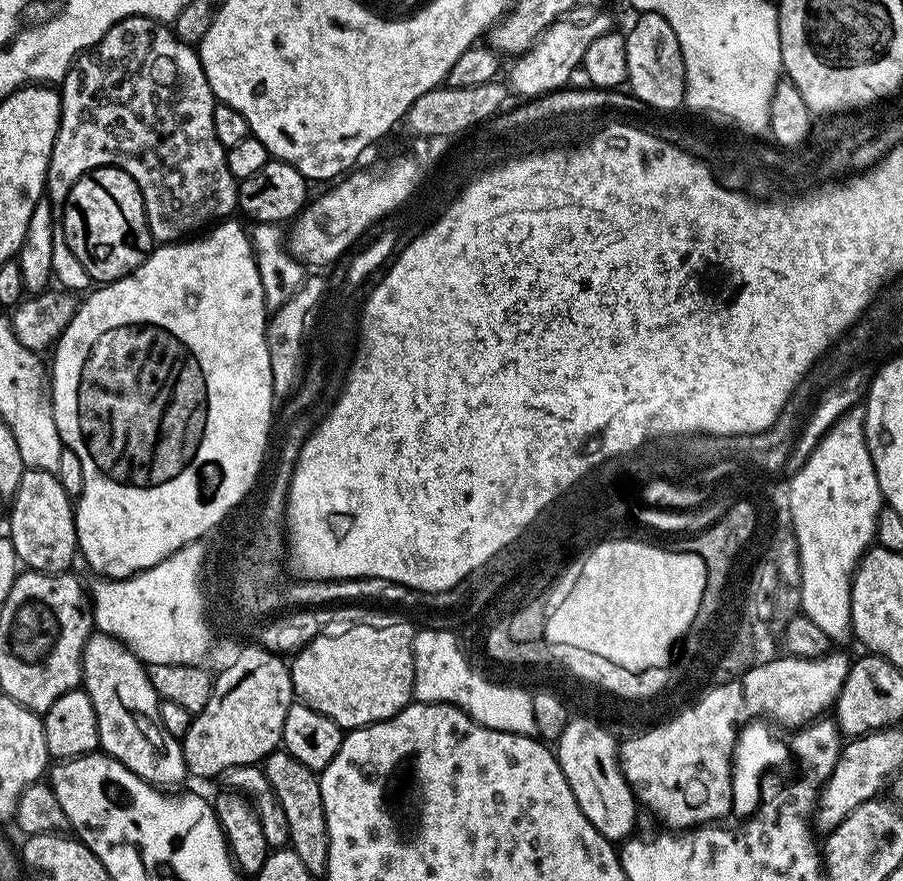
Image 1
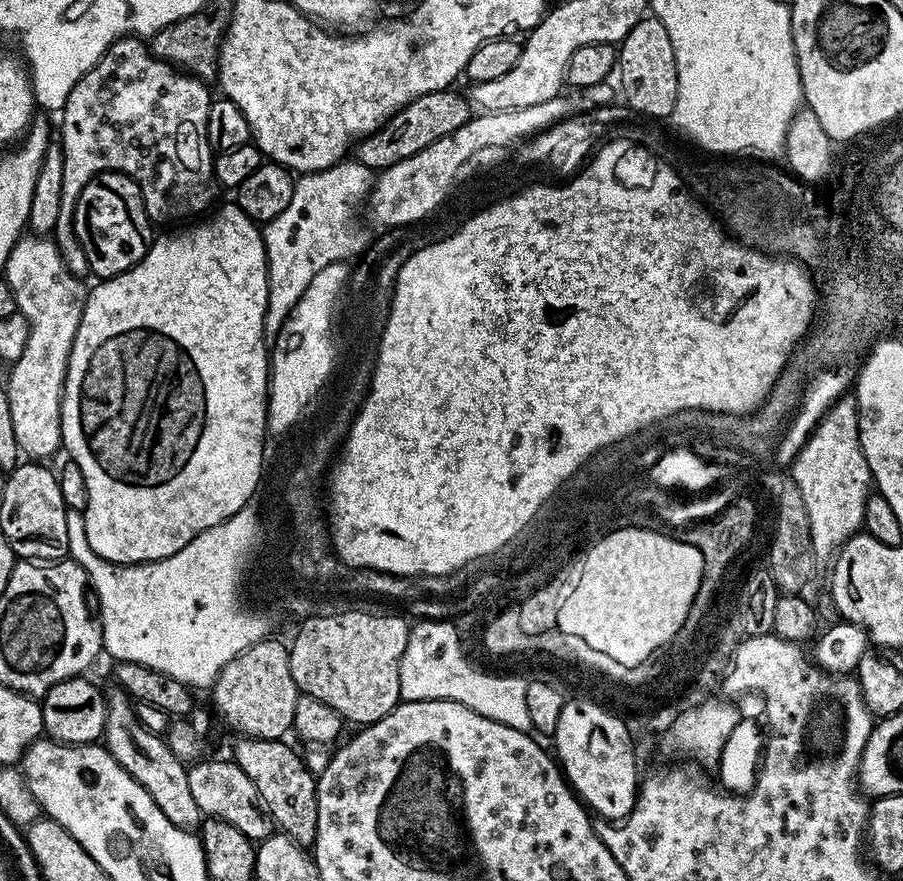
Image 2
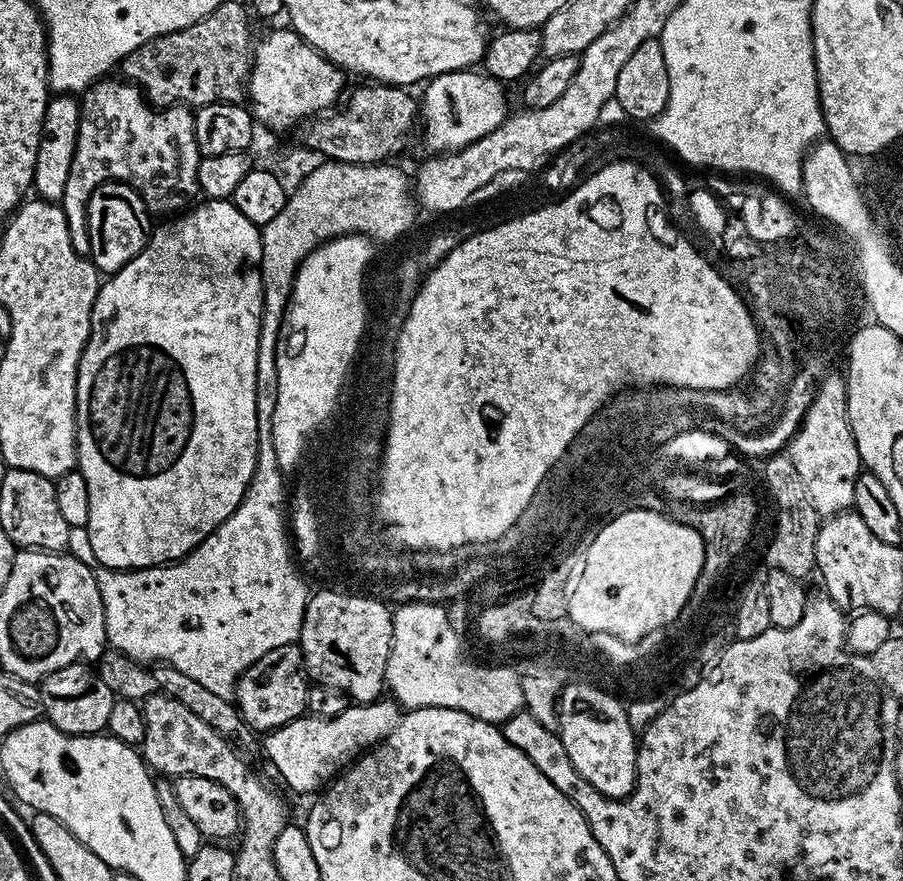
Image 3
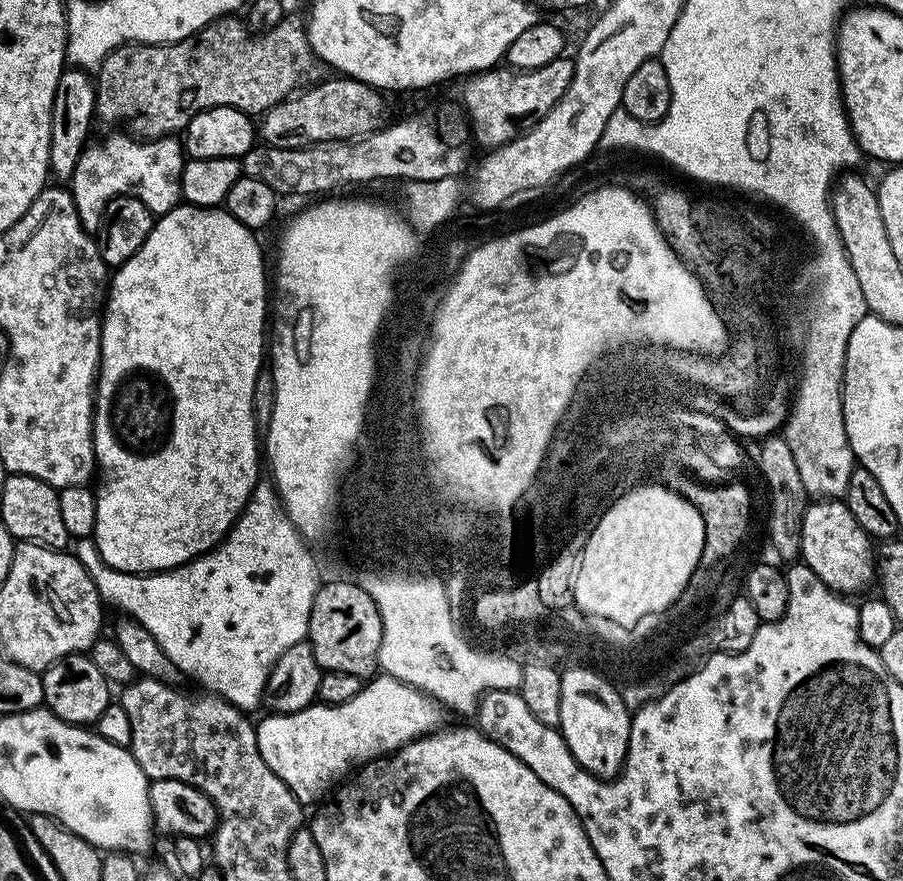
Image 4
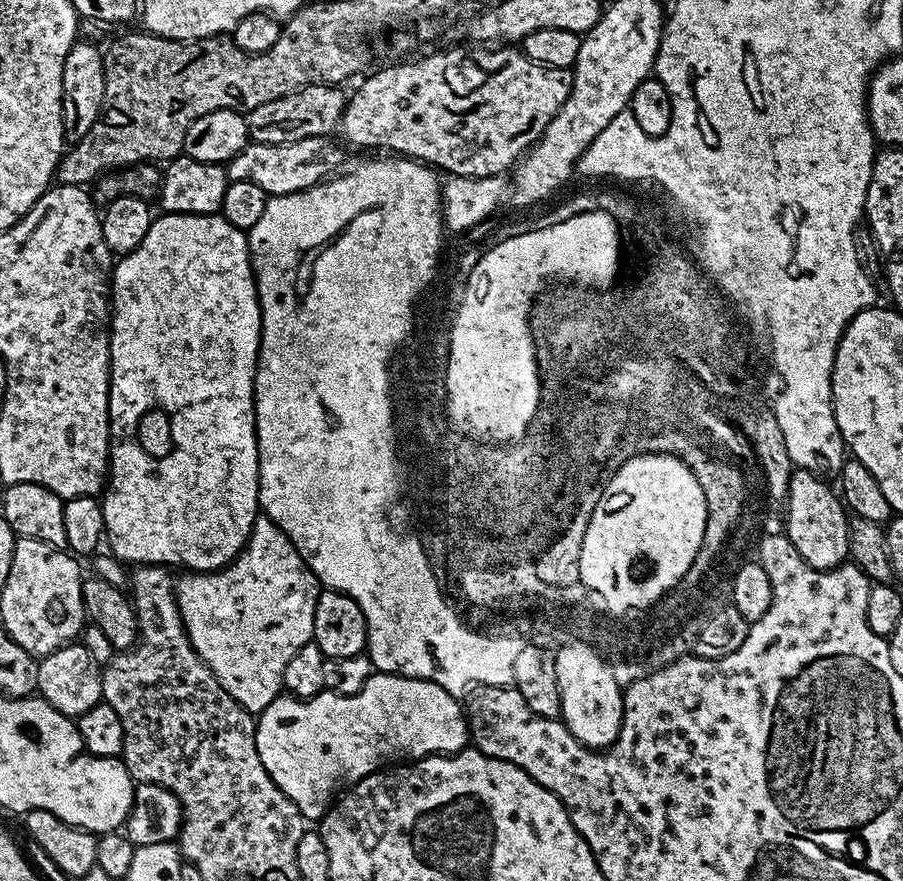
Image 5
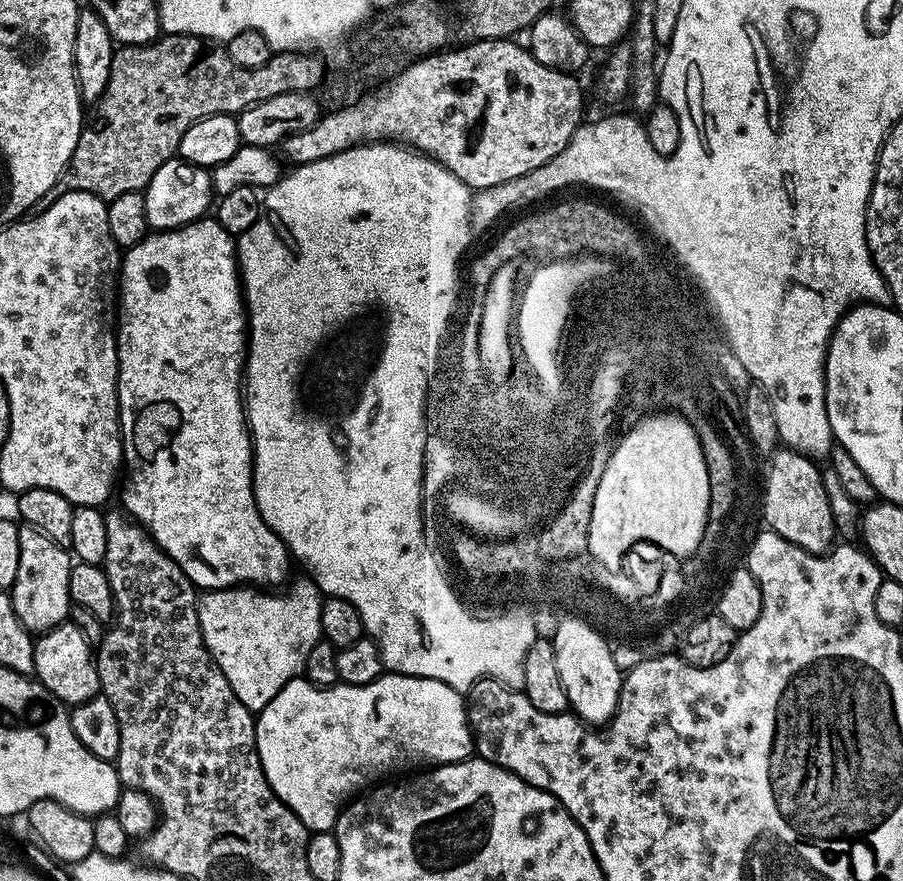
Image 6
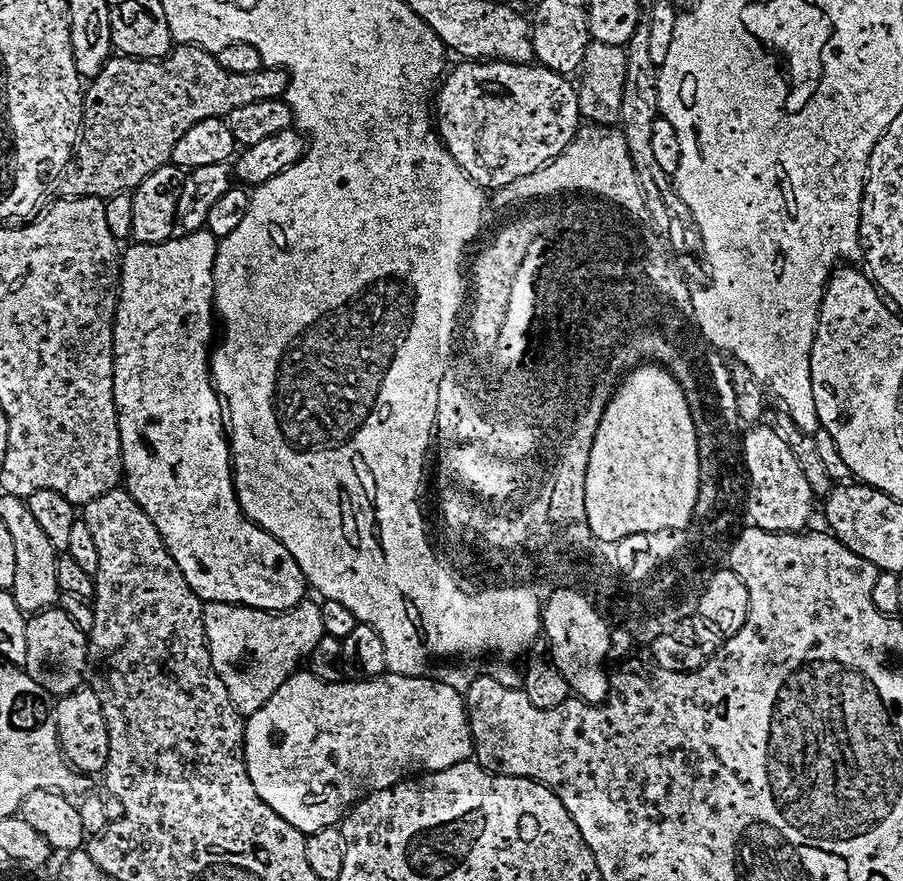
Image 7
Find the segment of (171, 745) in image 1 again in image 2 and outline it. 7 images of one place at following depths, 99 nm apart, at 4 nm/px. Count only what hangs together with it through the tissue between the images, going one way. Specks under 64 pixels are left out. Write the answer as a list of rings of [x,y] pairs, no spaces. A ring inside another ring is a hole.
[[[109,691],[106,699],[108,713],[104,723],[103,739],[112,757],[148,791],[158,810],[162,810],[162,814],[166,814],[166,818],[170,818],[174,826],[189,830],[199,829],[202,814],[198,810],[198,802],[194,802],[194,797],[190,794],[188,768],[185,761],[179,760],[172,753],[164,736],[156,736],[142,726],[127,692]]]

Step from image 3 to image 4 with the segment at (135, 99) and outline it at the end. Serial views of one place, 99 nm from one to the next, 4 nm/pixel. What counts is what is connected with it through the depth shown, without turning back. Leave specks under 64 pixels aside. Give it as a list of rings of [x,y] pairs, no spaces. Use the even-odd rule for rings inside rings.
[[[120,130],[105,138],[101,144],[89,143],[74,166],[70,191],[78,218],[86,231],[100,231],[100,219],[109,200],[115,196],[132,196],[152,211],[153,217],[165,216],[181,203],[180,175],[186,163],[183,143],[175,135],[161,136],[158,140],[133,138]]]

